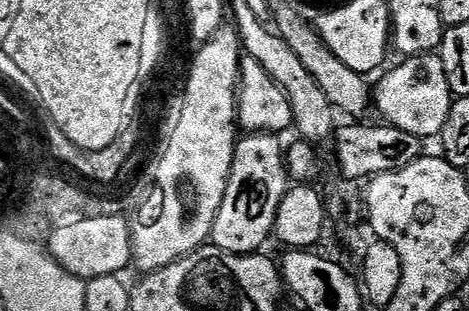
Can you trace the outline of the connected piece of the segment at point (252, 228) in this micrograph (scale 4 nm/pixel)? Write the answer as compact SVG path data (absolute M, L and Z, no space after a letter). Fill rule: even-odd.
M247 134L235 145L235 157L231 163L231 177L227 179L225 198L221 202L221 210L217 210L217 218L213 222L210 243L229 254L250 256L258 253L259 248L268 239L272 239L275 231L277 210L289 191L289 177L285 159L284 145L279 145L280 137L275 134Z

